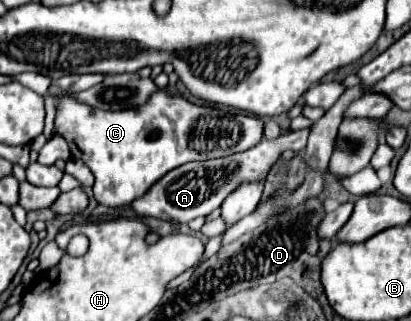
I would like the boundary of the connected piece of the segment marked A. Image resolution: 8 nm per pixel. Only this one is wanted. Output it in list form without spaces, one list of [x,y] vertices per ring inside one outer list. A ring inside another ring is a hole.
[[[309,129],[301,131],[289,131],[285,135],[279,135],[277,139],[263,139],[259,145],[229,155],[221,159],[209,159],[209,161],[191,161],[185,163],[173,171],[169,171],[163,179],[159,179],[143,197],[135,199],[131,203],[131,209],[137,215],[147,215],[147,217],[157,217],[169,223],[189,223],[197,217],[205,217],[217,207],[221,207],[223,199],[235,191],[235,187],[243,183],[261,183],[267,179],[271,169],[275,167],[277,159],[281,157],[283,151],[299,151],[307,145]]]

